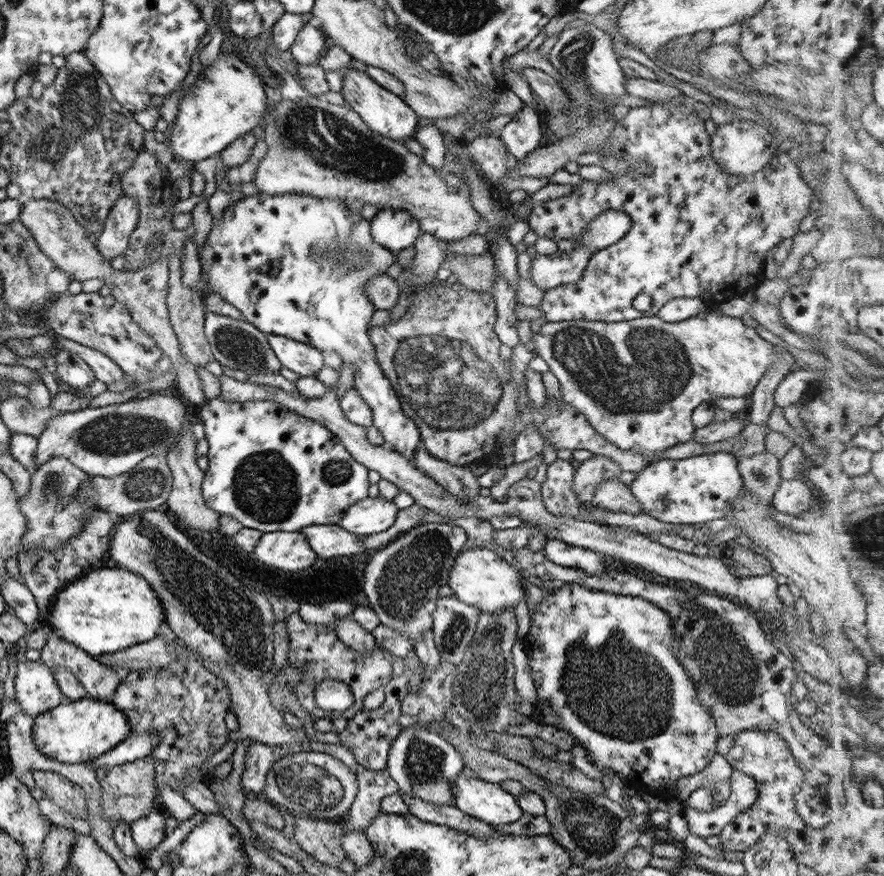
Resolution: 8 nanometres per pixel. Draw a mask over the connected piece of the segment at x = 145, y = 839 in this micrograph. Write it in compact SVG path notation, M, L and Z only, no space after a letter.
M161 809L149 811L145 816L135 819L129 826L132 841L142 852L151 850L163 840L164 813Z

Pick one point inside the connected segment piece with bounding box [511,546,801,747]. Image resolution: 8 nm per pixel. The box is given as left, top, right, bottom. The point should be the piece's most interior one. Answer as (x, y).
(739, 675)

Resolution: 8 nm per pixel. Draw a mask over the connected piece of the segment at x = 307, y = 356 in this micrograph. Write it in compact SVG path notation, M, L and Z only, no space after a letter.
M274 334L266 335L266 339L280 366L285 366L299 377L315 377L316 372L323 367L324 352L310 344Z

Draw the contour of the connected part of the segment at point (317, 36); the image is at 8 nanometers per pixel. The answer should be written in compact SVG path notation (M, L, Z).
M308 22L298 28L287 53L295 64L317 64L330 45L323 31L317 31Z

